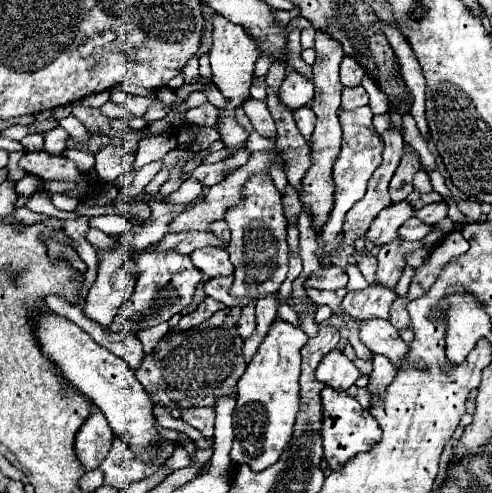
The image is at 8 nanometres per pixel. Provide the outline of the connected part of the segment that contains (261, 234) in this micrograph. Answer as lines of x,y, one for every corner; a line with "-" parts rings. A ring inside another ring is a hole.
253,175
245,183
245,201
229,209
225,221
231,229
231,243
227,247
231,263
235,267
235,283
231,293
245,299
261,299
275,293
287,277
289,247
287,247
287,219
283,213
281,193
275,189
271,177

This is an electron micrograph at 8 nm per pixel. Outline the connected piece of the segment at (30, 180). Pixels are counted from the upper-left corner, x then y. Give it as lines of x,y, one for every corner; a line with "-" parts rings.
29,173
21,181
15,183
15,191
19,195
31,195
31,193
35,193
39,189
41,189
41,179
35,177
35,175
29,175

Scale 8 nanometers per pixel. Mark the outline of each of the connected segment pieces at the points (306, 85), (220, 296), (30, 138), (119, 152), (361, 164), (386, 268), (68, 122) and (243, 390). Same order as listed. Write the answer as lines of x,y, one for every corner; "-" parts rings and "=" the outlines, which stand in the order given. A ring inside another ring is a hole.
291,71
283,85
279,87
279,99
293,111
293,109
299,109
303,105
307,105
311,99
313,99
313,83
307,75
299,73
299,71
=
227,275
227,277
213,277
213,279
209,279
209,281
203,283
203,291
205,291
205,295
213,297
215,301
221,301
221,303
227,305
227,307
233,307
233,305
239,305
239,303
247,305
249,301
233,299
233,297
229,295
231,283
233,283
233,275
=
29,134
21,139
20,142
27,150
40,151
44,144
44,137
41,134
=
123,143
101,147
93,155
95,155
95,171
101,183
115,183
121,175
135,169
133,167
135,155
123,153
=
369,105
353,109
353,111
339,111
339,121
341,121
341,127
343,127
343,141
341,141
341,153
339,153
335,165
333,165
333,183
335,183
333,209
329,213
329,219
321,227
321,235
319,235
321,245
323,245
323,253
321,253
323,265
321,267
331,265
331,257
337,253
339,241
343,241
345,215
365,195
367,181
371,179
375,169
381,165
383,141
381,141
379,133
375,133
371,119
373,119
373,113
371,113
=
395,239
387,245
381,247
379,255
377,255
377,261
379,261
379,269
377,269
377,277
375,281
381,283
381,285
397,285
401,273
403,273
403,267
407,265
405,257
413,251
417,251
419,247
423,247
421,241
401,241
401,239
=
69,115
69,117
65,117
65,119
59,119
59,125
71,135
71,137
75,137
75,139
85,139
87,135
85,135
85,131
83,131
83,125
73,117
73,115
=
279,317
271,323
269,333
263,337
257,353
247,365
245,375
237,383
237,405
233,411
235,439
231,447
231,459
235,463
247,463
253,471
263,471
275,463
287,447
293,433
295,415
299,411
299,351
307,339
309,337
299,325

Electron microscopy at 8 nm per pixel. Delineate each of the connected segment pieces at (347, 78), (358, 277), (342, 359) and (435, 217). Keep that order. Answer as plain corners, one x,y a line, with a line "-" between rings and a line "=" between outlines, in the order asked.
343,57
341,61
341,83
347,87
355,87
361,83
361,77
365,75
365,69
353,61
353,57
=
349,264
346,267
348,276
351,276
351,291
362,290
367,287
368,283
355,265
=
333,349
321,359
315,377
335,389
349,389
361,377
361,371
343,351
=
431,203
431,205
425,205
425,207
417,209
415,217
419,221
425,221
427,225
435,225
441,219
447,217
447,203

